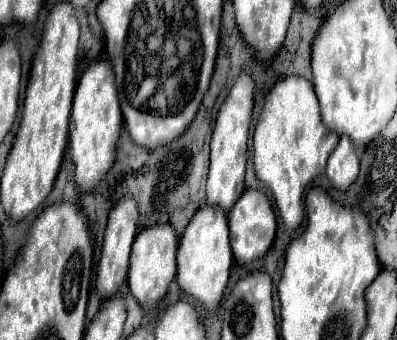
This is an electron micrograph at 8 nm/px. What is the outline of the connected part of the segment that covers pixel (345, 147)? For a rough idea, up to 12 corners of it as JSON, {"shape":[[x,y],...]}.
{"shape":[[347,135],[329,155],[327,177],[345,191],[359,173],[359,159]]}

